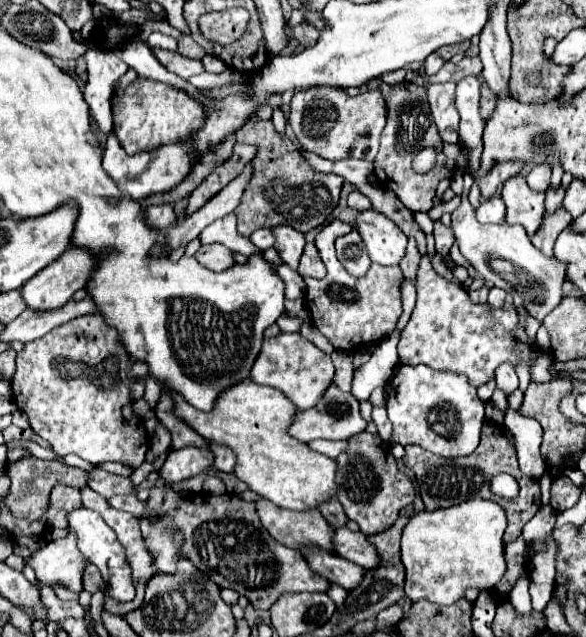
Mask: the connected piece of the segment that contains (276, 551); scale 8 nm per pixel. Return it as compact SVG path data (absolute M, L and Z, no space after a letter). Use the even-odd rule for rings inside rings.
M167 492L163 504L163 522L175 522L175 530L181 534L181 546L175 546L175 534L171 530L163 530L161 522L151 526L143 512L143 502L137 500L135 494L113 496L107 502L117 510L125 510L137 518L143 518L141 530L161 572L175 574L177 560L187 558L219 588L237 590L239 596L245 596L257 610L269 610L269 606L283 592L327 592L329 588L329 582L319 574L313 574L297 550L287 548L271 538L257 518L253 502L243 502L233 494L179 496L175 492Z

